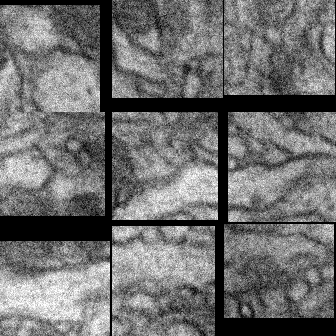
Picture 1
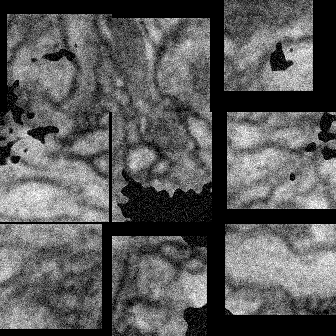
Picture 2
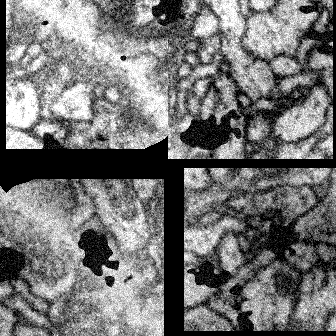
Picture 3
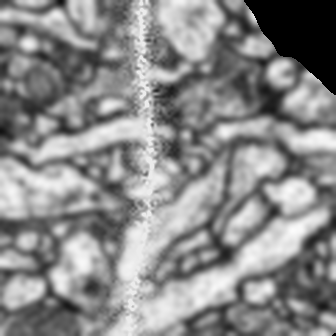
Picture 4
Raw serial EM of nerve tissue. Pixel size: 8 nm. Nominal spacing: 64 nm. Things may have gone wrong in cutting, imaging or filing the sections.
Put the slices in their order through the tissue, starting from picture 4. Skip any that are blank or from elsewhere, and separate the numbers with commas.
4, 1, 2, 3

